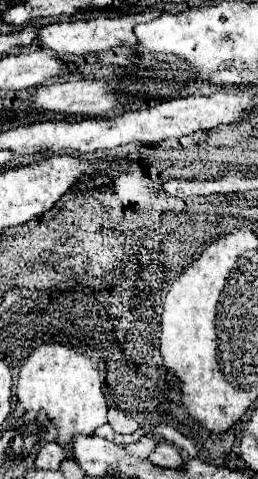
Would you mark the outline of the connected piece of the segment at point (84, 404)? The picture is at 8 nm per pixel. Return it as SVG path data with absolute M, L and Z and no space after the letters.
M45 343L45 345L31 349L31 353L21 359L21 367L19 367L19 375L17 375L17 399L25 411L45 411L47 413L47 419L51 419L53 427L57 429L55 443L61 445L61 449L65 451L67 457L73 455L71 445L73 445L75 435L95 435L95 429L101 423L107 423L107 403L105 403L105 397L101 391L99 373L93 367L89 357L81 355L79 351L75 351L69 345Z

